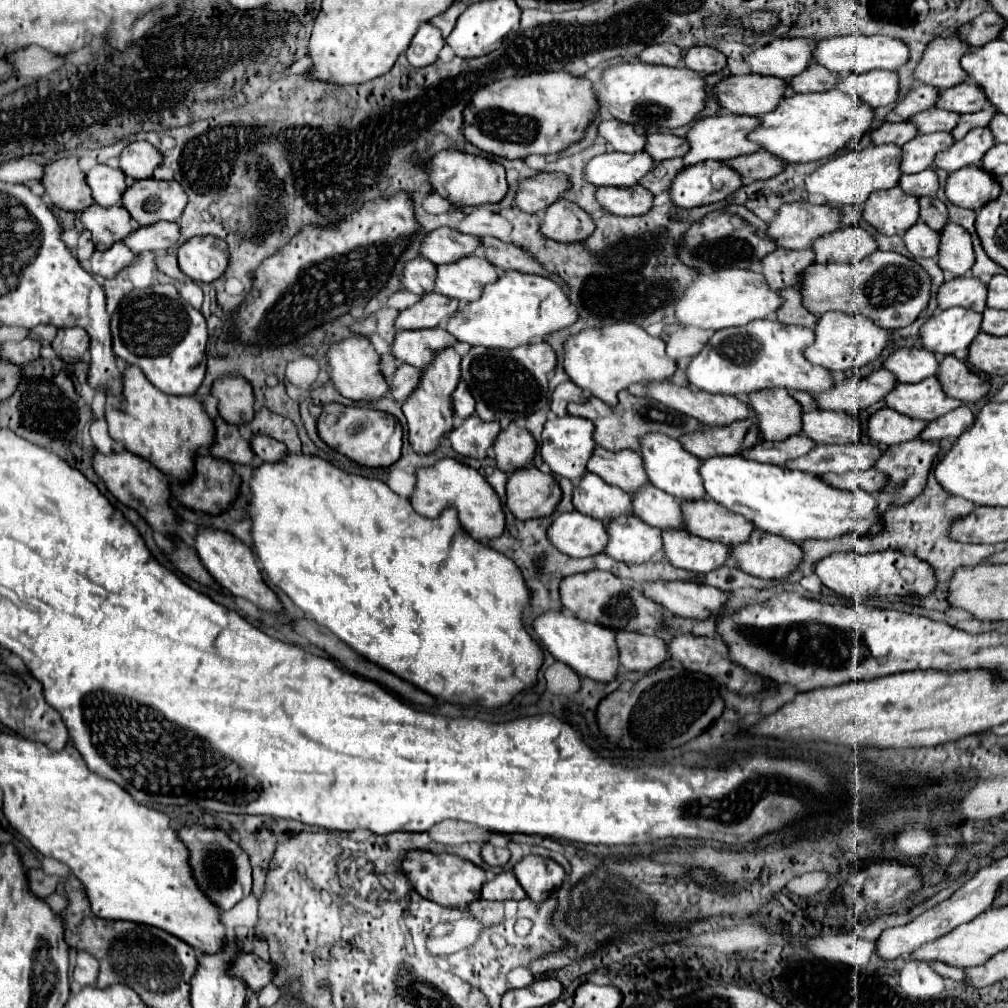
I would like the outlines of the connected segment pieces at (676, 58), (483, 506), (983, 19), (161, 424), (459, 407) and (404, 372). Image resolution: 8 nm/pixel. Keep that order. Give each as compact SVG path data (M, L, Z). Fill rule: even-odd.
M654 44L644 48L638 58L648 64L666 64L666 66L678 66L682 60L682 50L674 44Z
M442 458L432 466L422 466L416 468L416 486L410 496L410 504L420 516L426 518L436 518L442 508L456 508L458 510L458 520L464 524L464 530L474 538L474 540L490 540L502 534L506 526L506 518L500 506L500 500L492 486L480 476L478 470L460 464L454 458Z
M986 10L978 18L974 18L970 24L964 24L962 28L958 28L956 38L960 38L970 48L978 48L998 38L1004 26L1006 26L1006 20L1002 16L998 16L992 10Z
M126 366L122 372L122 396L106 394L106 422L112 440L122 442L126 450L152 462L164 474L186 480L194 472L192 456L200 446L214 440L214 424L194 396L168 396L160 392L138 366Z
M460 380L454 396L452 396L452 408L454 408L454 416L458 420L464 420L466 416L474 414L474 398L470 394L470 390L466 388L466 382Z
M400 364L394 372L394 376L388 380L392 398L396 402L404 402L410 396L410 392L418 386L418 380L420 380L420 370L418 368L408 366L408 364Z

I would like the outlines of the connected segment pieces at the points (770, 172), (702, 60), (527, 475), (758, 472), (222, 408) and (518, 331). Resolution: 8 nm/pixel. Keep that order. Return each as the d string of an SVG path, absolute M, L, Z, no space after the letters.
M758 150L754 154L738 156L730 162L724 162L724 164L730 166L732 170L736 170L746 180L768 180L768 178L780 174L782 168L786 166L786 162L766 154L764 150Z
M694 46L684 52L684 66L698 74L712 74L726 66L726 56L710 46Z
M526 466L526 468L514 470L508 476L508 482L506 482L506 506L510 508L510 512L514 516L518 516L518 520L550 516L554 512L556 504L560 502L560 498L562 498L562 492L560 492L560 486L556 484L556 480L552 478L552 474L540 472L536 466Z
M714 456L700 464L700 476L706 498L722 504L730 512L742 514L758 530L784 536L792 542L808 538L826 540L842 534L864 536L882 530L874 514L878 502L872 494L862 490L836 490L806 472L792 472L782 466L744 460L742 456Z
M220 376L212 386L220 416L230 424L246 424L254 416L252 386L244 376Z
M506 270L500 274L500 280L484 288L478 300L460 306L458 312L446 322L446 330L458 342L468 342L470 346L510 350L520 344L536 342L560 328L566 328L574 324L576 318L576 308L570 304L558 282L538 274Z

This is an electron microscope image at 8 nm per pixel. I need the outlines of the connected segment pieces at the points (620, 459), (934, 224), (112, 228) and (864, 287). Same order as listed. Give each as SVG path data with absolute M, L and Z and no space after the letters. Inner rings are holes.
M596 446L586 468L598 474L606 484L618 486L628 494L632 494L636 488L648 482L640 454L634 450L612 452Z
M924 196L918 200L920 202L920 222L924 222L926 226L940 230L946 222L948 222L948 214L946 214L946 206L932 196Z
M92 204L80 214L80 222L92 234L92 242L96 250L106 250L114 242L120 242L132 232L130 214L122 204L114 204L110 208Z
M876 250L870 256L866 256L862 262L842 262L842 264L810 264L802 276L800 276L800 286L802 286L802 304L806 306L808 312L822 316L824 312L838 310L846 314L860 314L870 318L874 324L886 330L894 328L904 328L912 324L918 314L926 308L928 298L930 298L930 278L928 274L910 258L896 254L896 252L882 252Z

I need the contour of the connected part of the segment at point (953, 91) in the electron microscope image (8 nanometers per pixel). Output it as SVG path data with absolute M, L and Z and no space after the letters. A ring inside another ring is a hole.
M962 82L962 84L956 84L956 86L948 88L948 90L940 90L938 102L934 106L942 108L942 110L966 114L966 112L982 110L984 104L986 104L984 92L976 84Z

